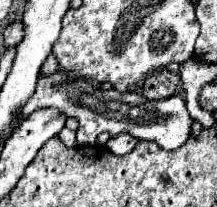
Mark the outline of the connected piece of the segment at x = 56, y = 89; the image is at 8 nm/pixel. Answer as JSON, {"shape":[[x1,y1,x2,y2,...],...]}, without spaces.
{"shape":[[57,70,51,76,39,76,37,90,33,94,33,100,29,100,21,114,27,118,39,108,55,108,67,118,79,120,77,128,77,142,79,144,95,144,95,138,101,132,109,132,109,136,117,136,121,132,129,132,131,136,139,140,151,140,157,142,165,150,177,150,189,140,193,120,185,108,185,102,181,96,171,96,165,100,147,100,141,94,125,92,117,94,117,90,101,90,95,88,89,80,73,76,69,72]]}

